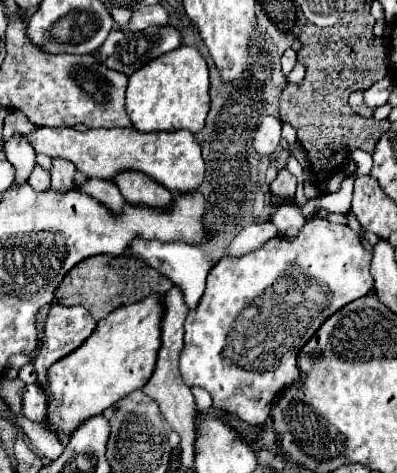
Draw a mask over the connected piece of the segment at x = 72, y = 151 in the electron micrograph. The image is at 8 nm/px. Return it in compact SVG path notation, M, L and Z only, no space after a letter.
M38 127L26 139L32 143L36 153L44 153L48 157L64 157L72 161L78 167L78 171L82 171L86 177L112 179L116 173L124 169L134 169L134 171L144 171L172 193L196 191L204 181L202 147L196 135L190 131L140 133L130 127L130 129L90 129L80 133L66 127L54 127L54 129Z

